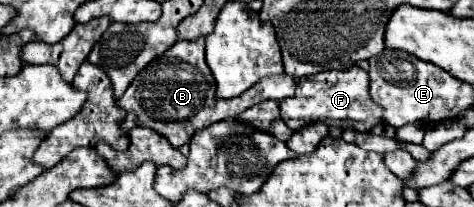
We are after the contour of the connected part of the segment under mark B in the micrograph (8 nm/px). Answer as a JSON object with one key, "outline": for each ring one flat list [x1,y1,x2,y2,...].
{"outline":[[197,38,189,42,175,42,167,52,163,52,159,58,155,58,141,70,129,84,125,94,117,100,117,106,127,114,121,120,119,128,127,132,133,126,145,126,165,136,175,148,181,148,191,140,191,136,197,130,211,126,219,120,239,116,241,110,245,110,255,102,259,104,267,98,283,100,293,92,295,92,295,78,283,74,259,80,257,92,251,98,239,96,229,100,215,100,215,80,205,64,205,40]]}

